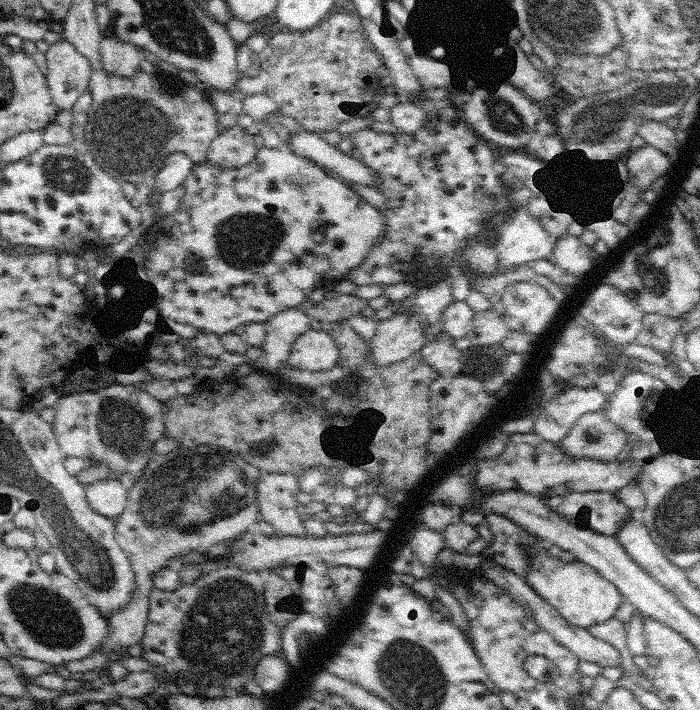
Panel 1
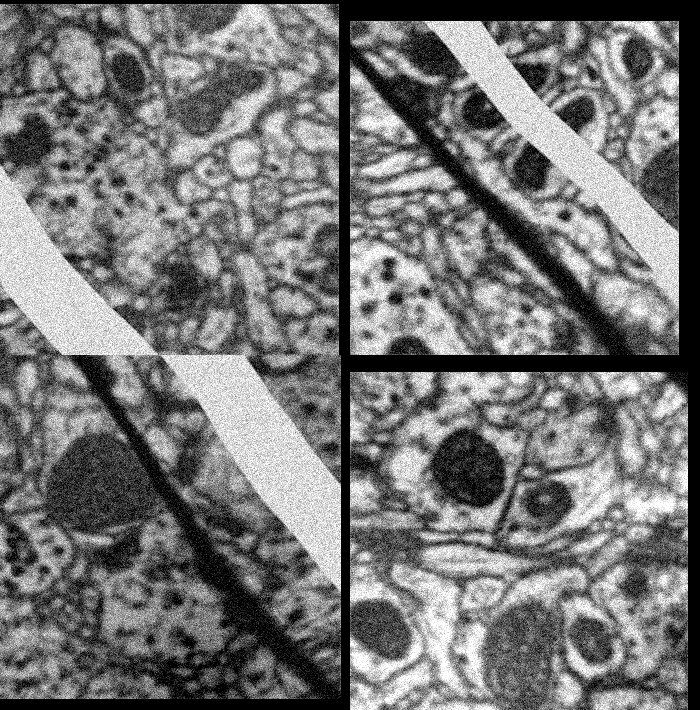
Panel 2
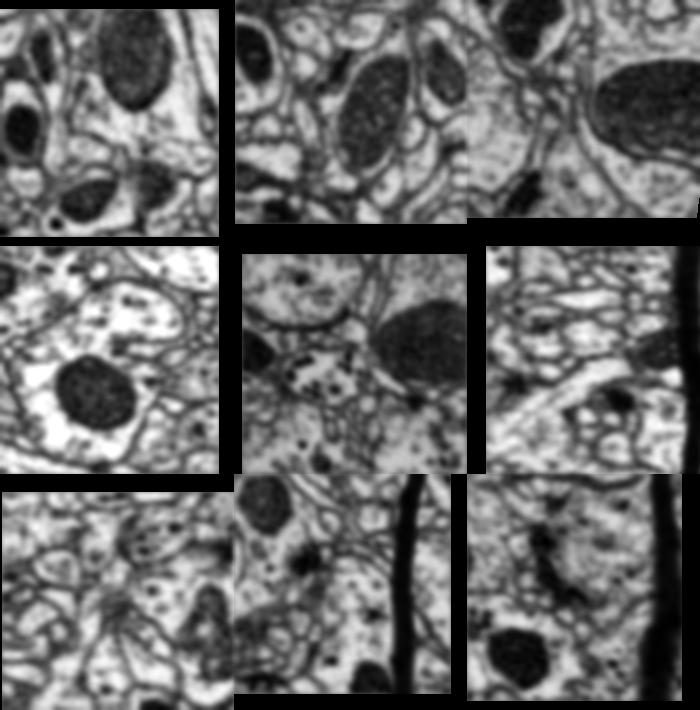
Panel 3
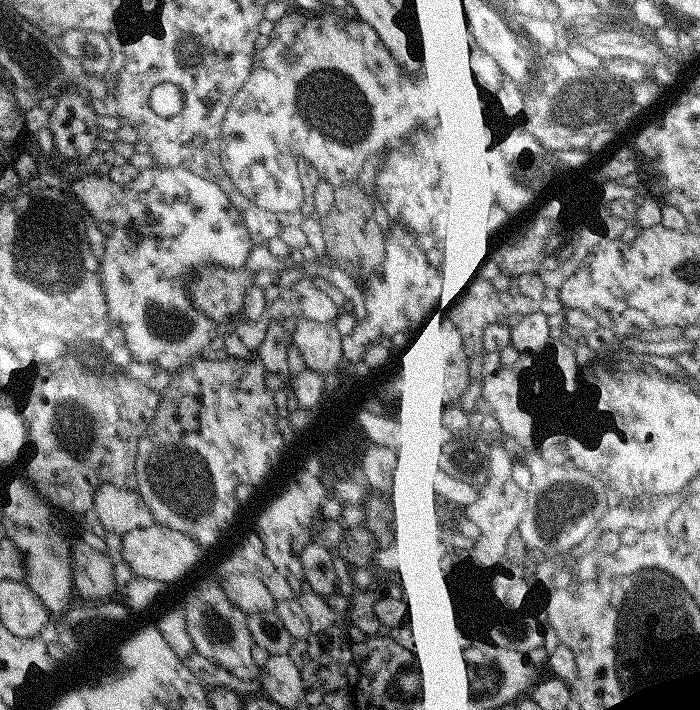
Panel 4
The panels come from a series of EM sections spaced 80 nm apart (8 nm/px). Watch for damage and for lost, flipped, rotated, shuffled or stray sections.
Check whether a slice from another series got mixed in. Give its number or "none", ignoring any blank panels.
none

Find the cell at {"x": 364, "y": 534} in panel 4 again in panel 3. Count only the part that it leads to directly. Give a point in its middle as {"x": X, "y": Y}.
{"x": 34, "y": 617}

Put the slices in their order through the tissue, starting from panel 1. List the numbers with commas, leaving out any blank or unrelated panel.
1, 2, 3, 4

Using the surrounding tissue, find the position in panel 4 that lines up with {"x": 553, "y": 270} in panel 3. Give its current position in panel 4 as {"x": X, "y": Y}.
{"x": 240, "y": 313}

